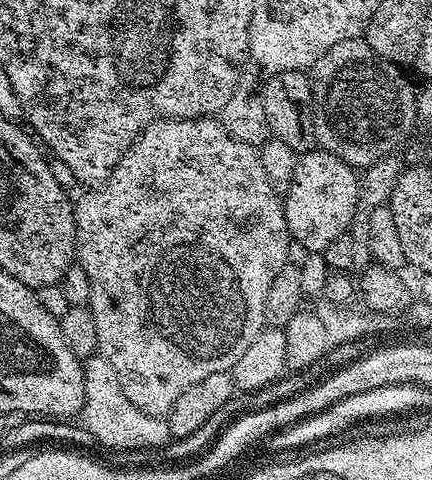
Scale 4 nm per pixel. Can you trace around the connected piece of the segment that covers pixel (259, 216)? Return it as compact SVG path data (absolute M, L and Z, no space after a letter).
M211 117L153 121L146 129L141 130L133 146L125 152L123 159L119 159L115 171L111 171L111 175L107 180L101 185L85 191L82 198L75 202L75 208L73 210L75 227L77 228L77 252L75 257L83 267L83 271L87 271L87 279L91 279L91 299L87 308L95 315L95 331L97 332L97 347L100 356L105 357L107 363L111 363L111 367L115 367L115 375L119 375L119 383L123 387L127 399L131 399L131 403L135 403L141 411L152 417L165 417L168 415L173 410L175 399L179 399L179 395L183 395L183 391L187 391L187 387L199 383L203 379L207 379L207 375L230 372L234 363L239 359L239 355L243 355L243 351L247 351L247 347L251 347L251 343L255 343L255 339L261 334L261 330L266 328L265 308L267 307L267 290L271 288L271 283L275 283L275 275L279 275L279 271L289 260L289 244L291 238L289 236L289 228L287 227L287 219L285 218L285 206L279 194L271 189L271 180L268 179L267 172L263 171L263 164L260 163L258 150L258 146L248 145L232 137L221 126L220 120Z

